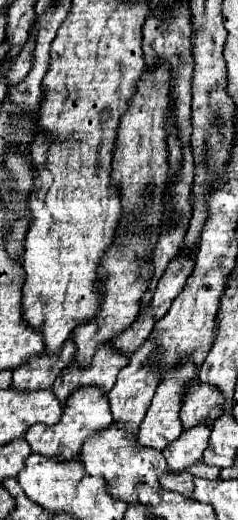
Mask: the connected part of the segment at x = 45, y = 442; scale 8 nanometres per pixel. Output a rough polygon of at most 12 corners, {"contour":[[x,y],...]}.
{"contour":[[70,393],[56,425],[36,423],[34,453],[78,459],[92,431],[112,425],[106,393]]}

